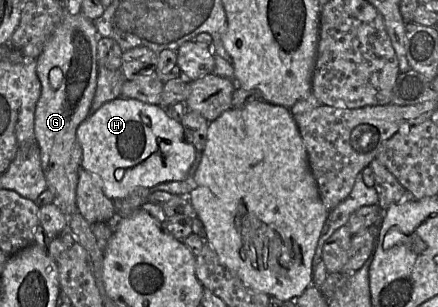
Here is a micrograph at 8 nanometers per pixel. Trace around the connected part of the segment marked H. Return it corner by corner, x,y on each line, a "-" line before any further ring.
124,97
90,113
77,129
77,140
82,149
81,167
99,179
111,200
125,199
141,187
184,181
197,152
185,139
181,122
171,118
166,108

